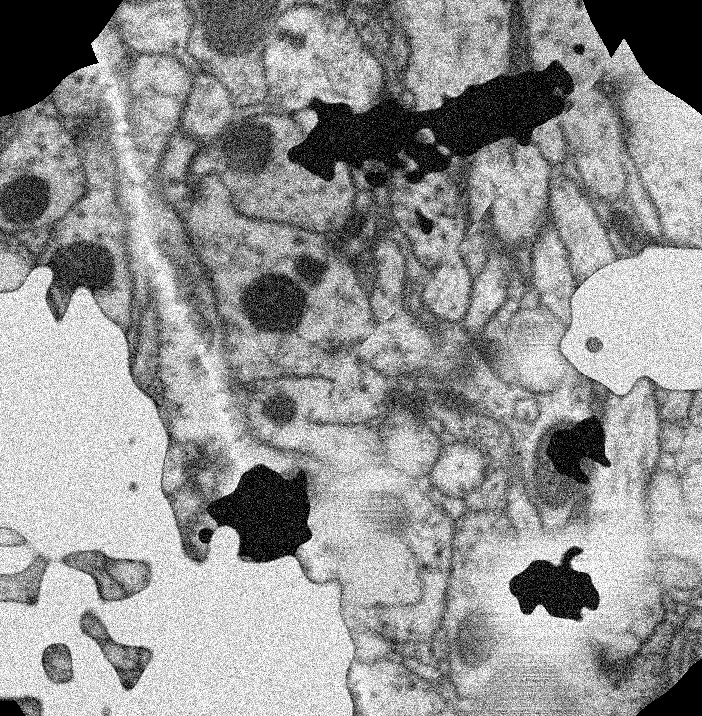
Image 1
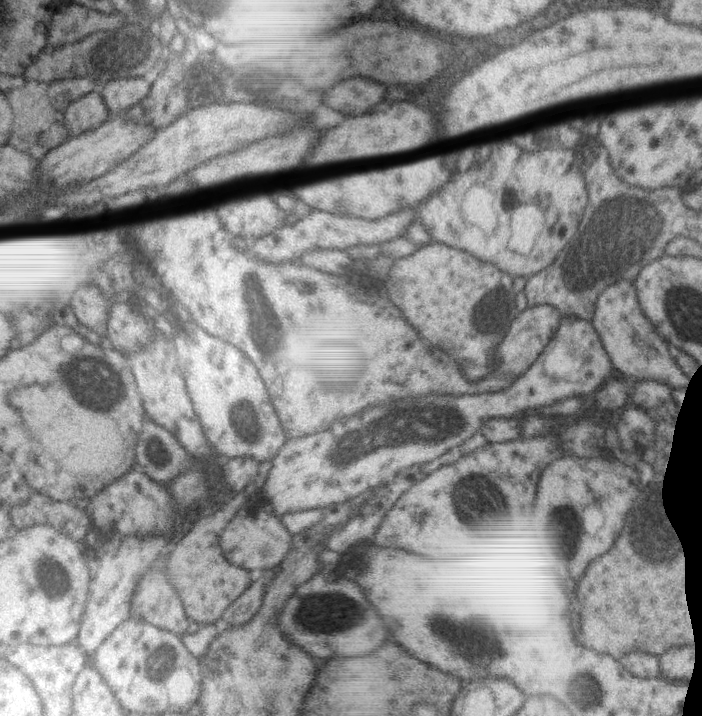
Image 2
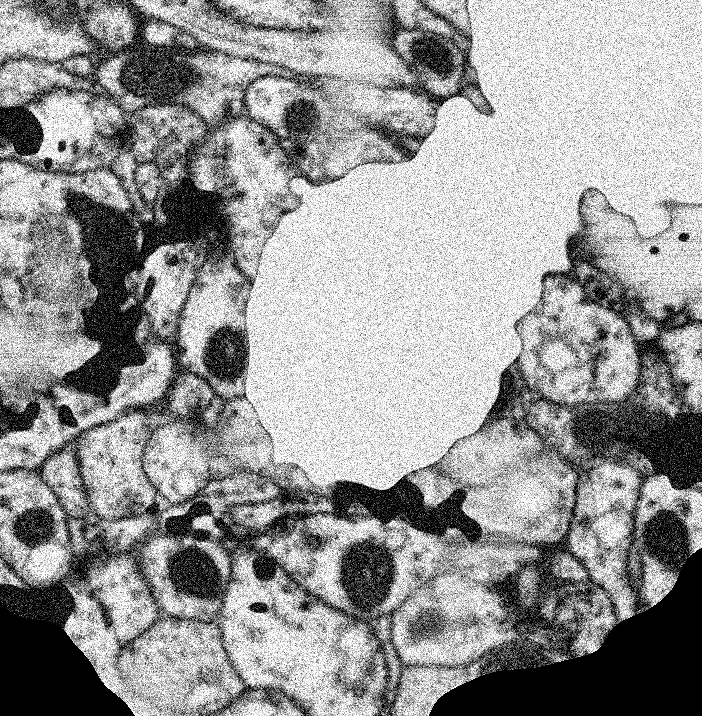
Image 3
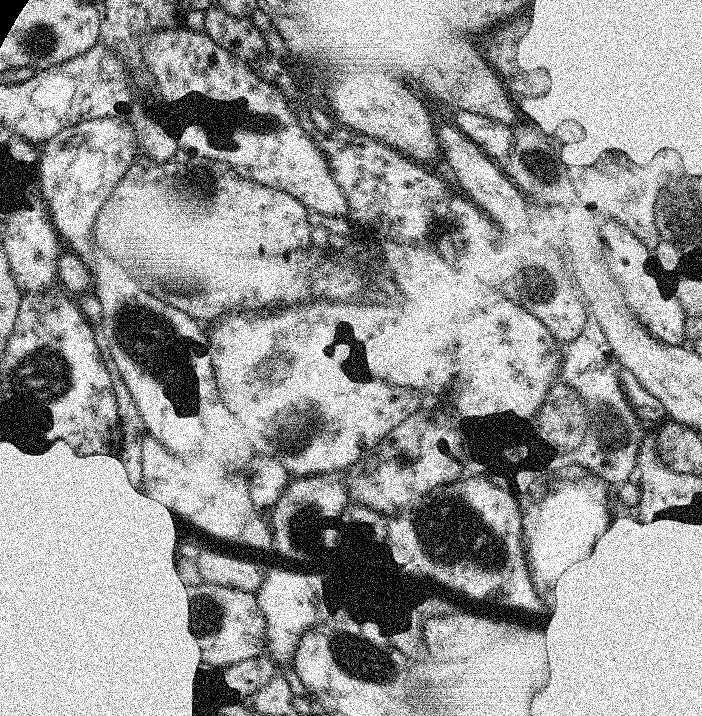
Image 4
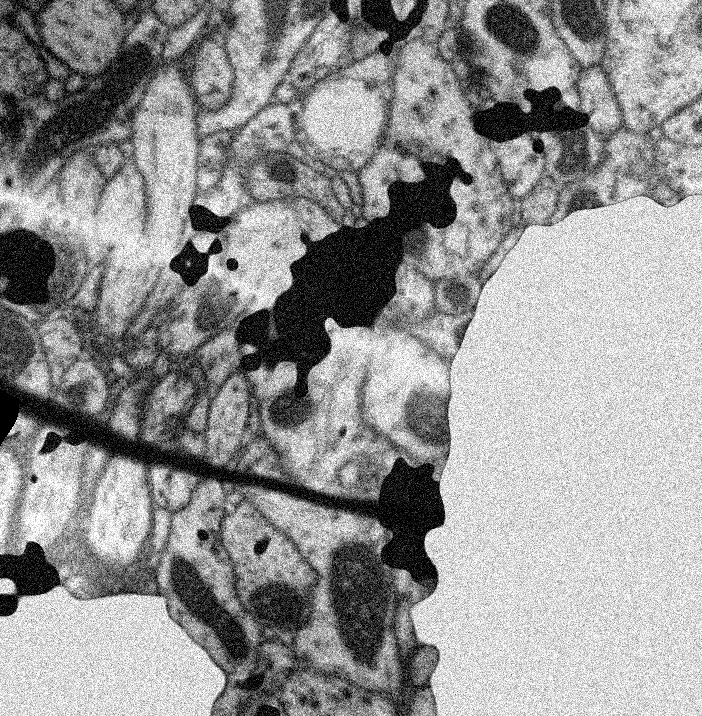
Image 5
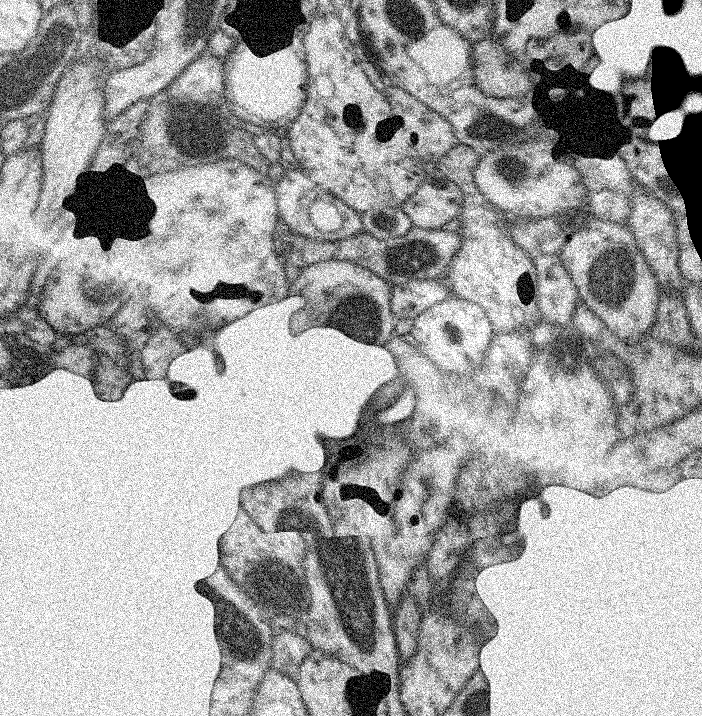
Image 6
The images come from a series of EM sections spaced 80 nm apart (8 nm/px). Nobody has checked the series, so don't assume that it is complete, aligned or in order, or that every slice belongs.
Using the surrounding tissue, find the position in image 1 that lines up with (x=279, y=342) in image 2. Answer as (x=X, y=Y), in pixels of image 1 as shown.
(x=320, y=342)

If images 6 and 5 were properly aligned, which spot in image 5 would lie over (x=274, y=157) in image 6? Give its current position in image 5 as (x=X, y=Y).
(x=347, y=198)

